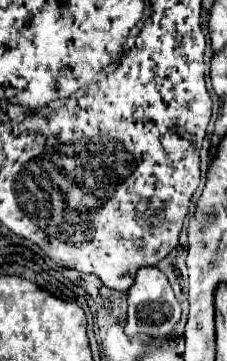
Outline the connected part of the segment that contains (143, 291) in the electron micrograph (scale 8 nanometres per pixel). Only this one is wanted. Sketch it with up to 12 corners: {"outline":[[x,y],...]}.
{"outline":[[137,269],[127,337],[167,335],[181,317],[167,277]]}

